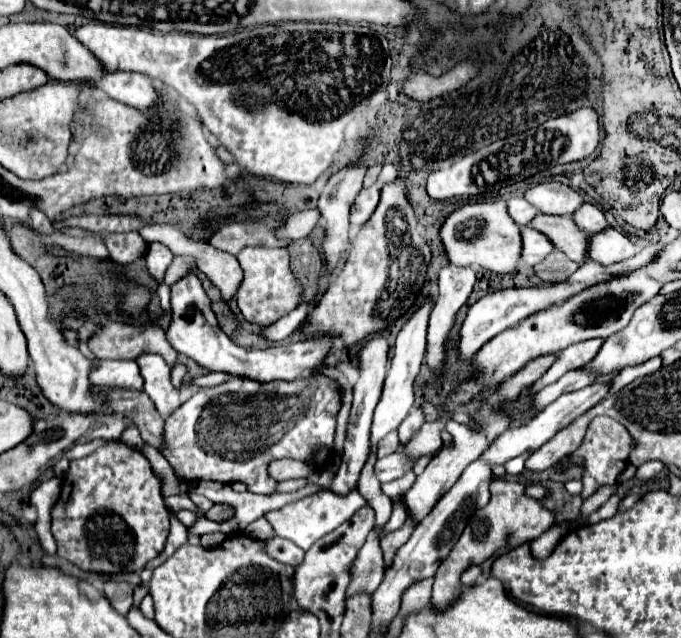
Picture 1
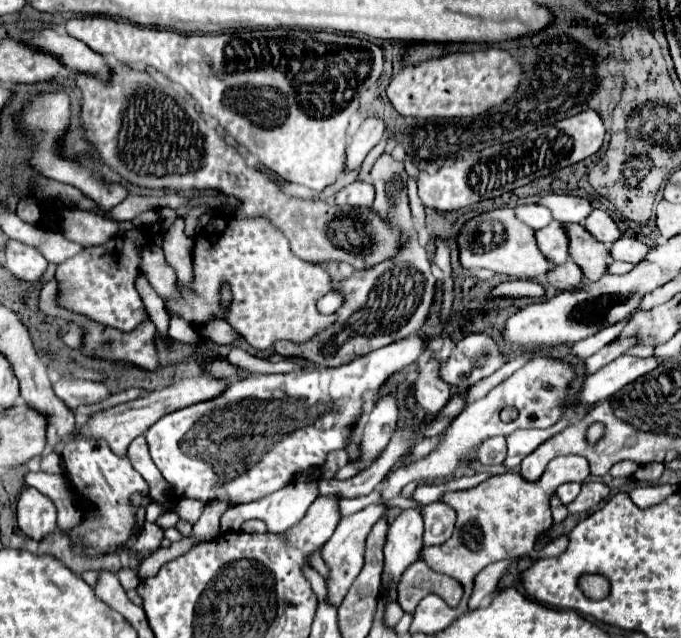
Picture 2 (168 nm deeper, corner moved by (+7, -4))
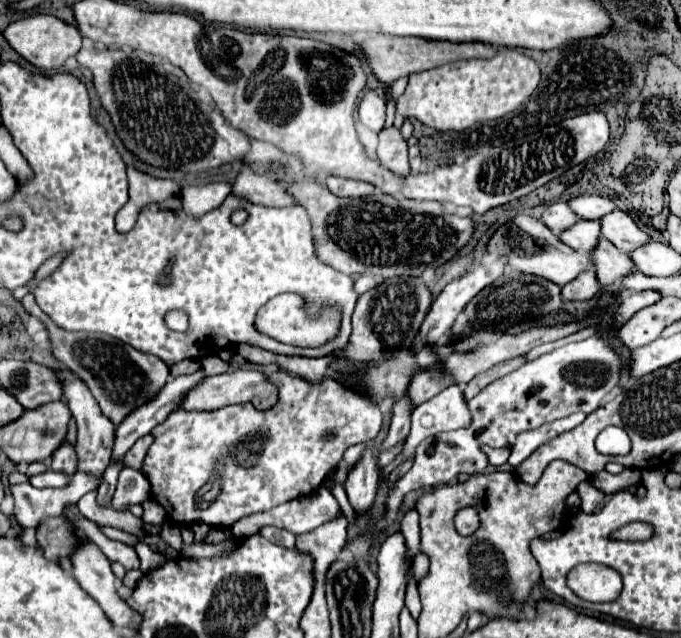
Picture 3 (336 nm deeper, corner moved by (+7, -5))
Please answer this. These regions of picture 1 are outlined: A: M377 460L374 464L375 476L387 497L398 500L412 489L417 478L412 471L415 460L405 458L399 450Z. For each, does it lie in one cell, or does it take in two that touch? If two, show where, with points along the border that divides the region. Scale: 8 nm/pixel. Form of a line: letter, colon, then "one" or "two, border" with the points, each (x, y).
A: two, border (411, 471), (396, 478), (381, 484)

